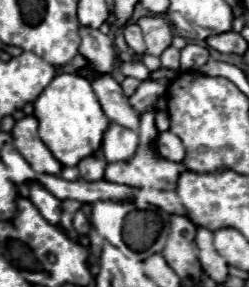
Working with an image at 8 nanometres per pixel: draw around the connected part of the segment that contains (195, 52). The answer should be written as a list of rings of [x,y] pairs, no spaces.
[[[188,43],[182,49],[182,59],[180,59],[180,69],[182,71],[198,71],[206,61],[210,59],[210,53],[204,45],[198,43]]]

